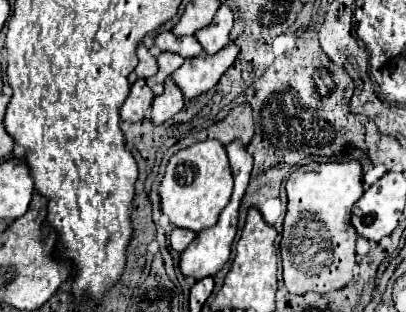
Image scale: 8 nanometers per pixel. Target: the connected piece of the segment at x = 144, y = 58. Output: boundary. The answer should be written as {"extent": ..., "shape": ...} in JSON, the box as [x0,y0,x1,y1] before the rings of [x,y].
{"extent":[136,44,158,78],"shape":[[[144,44],[138,46],[138,66],[136,66],[136,74],[138,78],[150,78],[158,72],[158,64],[156,64],[156,58],[148,52],[148,48]]]}

